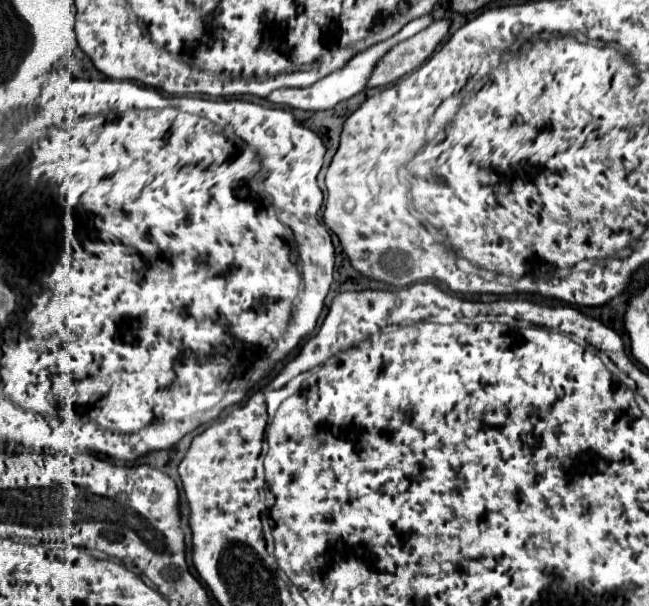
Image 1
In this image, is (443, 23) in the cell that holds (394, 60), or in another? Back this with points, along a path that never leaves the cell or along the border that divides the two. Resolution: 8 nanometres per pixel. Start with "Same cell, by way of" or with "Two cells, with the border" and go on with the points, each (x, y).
Same cell, by way of (394, 57)

